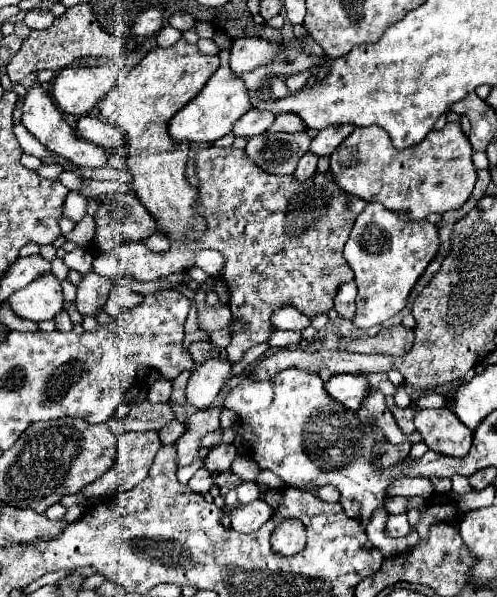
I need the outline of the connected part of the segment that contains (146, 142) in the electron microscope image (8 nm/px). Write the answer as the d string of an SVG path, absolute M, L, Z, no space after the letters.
M180 40L172 48L152 50L124 80L120 80L100 102L100 116L120 126L126 132L126 152L128 152L128 172L134 176L132 186L134 194L146 204L148 212L156 218L158 230L168 234L170 240L196 238L204 224L202 218L194 212L194 200L198 196L196 188L186 182L184 168L188 160L186 142L176 142L168 134L170 118L188 104L198 92L200 86L218 70L220 58L200 54L196 46Z

